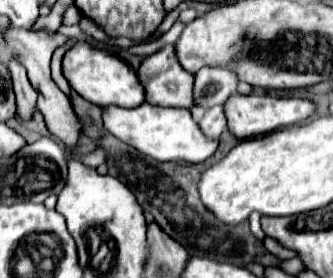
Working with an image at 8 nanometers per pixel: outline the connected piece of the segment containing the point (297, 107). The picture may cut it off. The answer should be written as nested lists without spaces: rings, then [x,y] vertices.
[[[233,94],[225,102],[223,112],[225,112],[225,118],[227,118],[229,132],[233,136],[237,136],[239,140],[245,140],[245,138],[253,138],[253,136],[273,132],[277,128],[299,124],[315,112],[315,106],[309,100],[301,100],[301,98],[277,98],[277,96],[267,96],[267,94],[263,94],[263,96],[259,96],[259,94],[249,94],[249,96]]]

